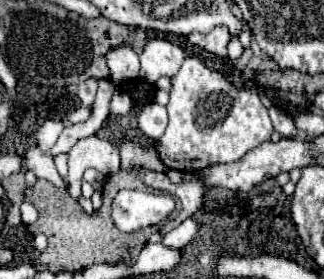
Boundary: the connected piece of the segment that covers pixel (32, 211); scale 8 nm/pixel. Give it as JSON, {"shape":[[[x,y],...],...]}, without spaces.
{"shape":[[[24,200],[24,202],[20,204],[20,212],[22,212],[22,222],[24,222],[26,226],[38,220],[38,210],[36,210],[36,206],[30,204],[28,200]]]}

